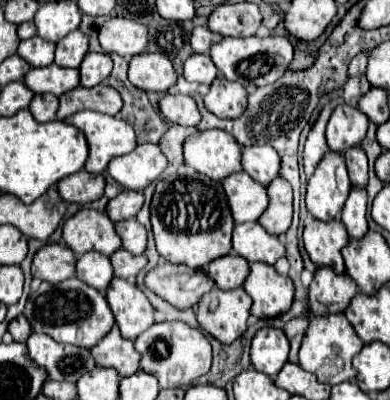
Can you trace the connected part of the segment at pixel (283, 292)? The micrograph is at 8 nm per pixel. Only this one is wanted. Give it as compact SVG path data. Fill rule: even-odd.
M251 264L249 276L243 282L245 292L251 296L251 314L257 318L277 318L291 308L293 282L289 276L281 276L269 264Z

